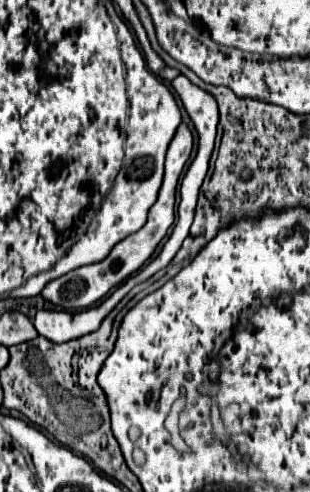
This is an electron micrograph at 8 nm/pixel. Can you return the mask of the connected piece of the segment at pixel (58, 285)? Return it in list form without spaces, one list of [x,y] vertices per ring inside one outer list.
[[[182,123],[174,135],[174,139],[170,141],[168,153],[166,153],[166,173],[164,173],[164,183],[160,187],[158,199],[156,203],[150,207],[148,211],[148,221],[146,225],[128,235],[126,239],[122,239],[120,243],[116,243],[116,247],[110,251],[110,255],[104,261],[92,263],[92,265],[84,265],[80,269],[74,269],[54,281],[50,281],[44,289],[42,289],[42,297],[48,299],[50,303],[54,303],[60,309],[72,311],[72,309],[82,309],[82,307],[90,307],[92,303],[100,301],[102,297],[106,297],[114,287],[118,287],[124,279],[128,279],[132,273],[136,273],[154,253],[154,249],[158,247],[158,243],[164,239],[164,235],[168,233],[172,221],[174,221],[174,195],[176,195],[176,185],[180,179],[180,173],[192,153],[192,133],[190,129]]]

